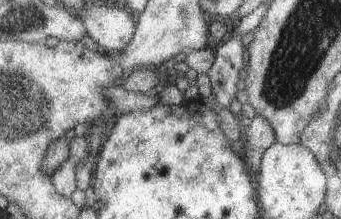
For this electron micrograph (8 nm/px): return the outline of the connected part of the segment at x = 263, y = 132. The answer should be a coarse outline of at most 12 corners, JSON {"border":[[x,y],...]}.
{"border":[[262,115],[243,131],[253,180],[266,150],[278,142],[273,124]]}

